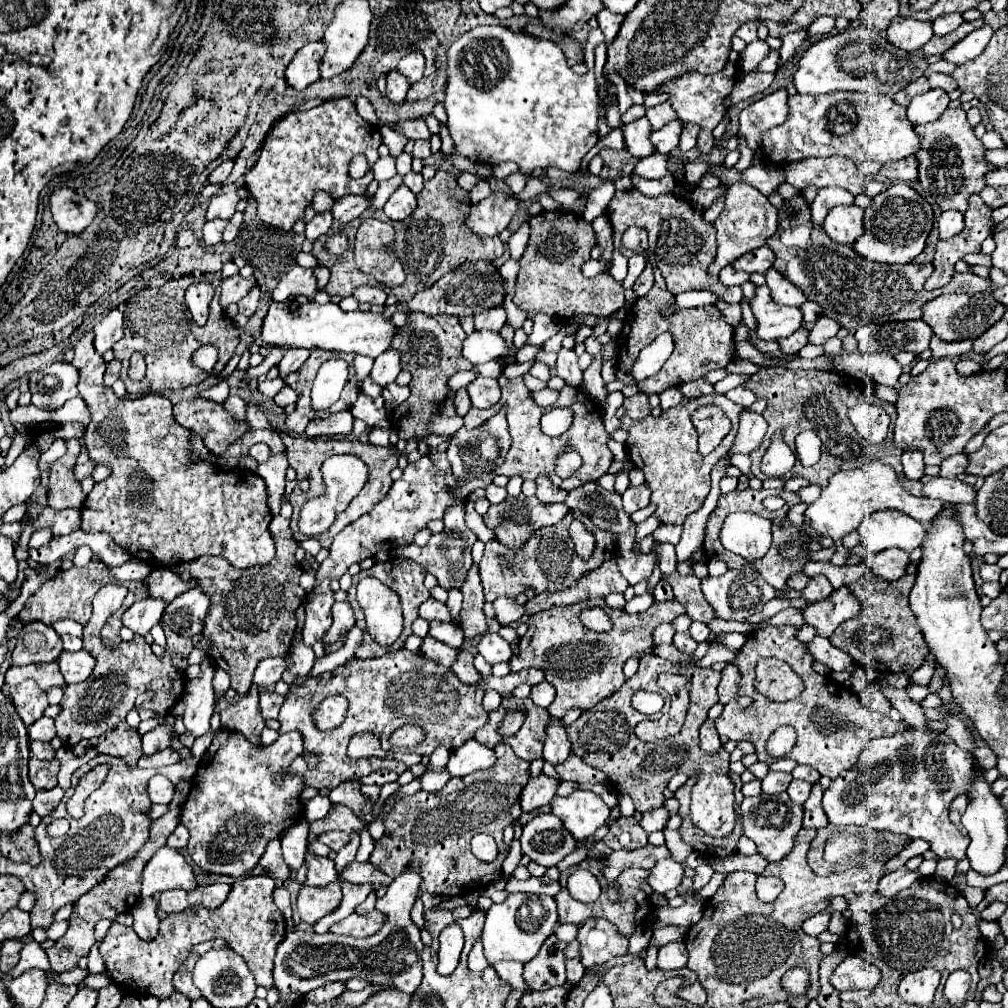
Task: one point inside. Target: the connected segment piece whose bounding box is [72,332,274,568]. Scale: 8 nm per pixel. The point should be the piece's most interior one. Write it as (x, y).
(163, 509)

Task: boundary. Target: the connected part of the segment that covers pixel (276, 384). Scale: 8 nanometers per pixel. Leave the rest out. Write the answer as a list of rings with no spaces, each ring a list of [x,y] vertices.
[[[276,378],[276,380],[264,380],[264,382],[258,382],[258,390],[266,396],[274,396],[278,390],[282,390],[286,384],[282,382],[282,378]]]

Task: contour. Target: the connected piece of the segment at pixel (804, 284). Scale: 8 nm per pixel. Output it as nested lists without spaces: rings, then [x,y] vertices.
[[[802,196],[786,202],[796,208],[796,216],[786,216],[780,212],[778,232],[768,240],[768,246],[776,254],[774,268],[784,274],[794,286],[798,286],[808,300],[820,304],[828,318],[838,320],[844,328],[852,330],[872,322],[890,322],[890,320],[916,320],[922,318],[922,306],[934,296],[942,294],[976,294],[992,288],[990,278],[980,278],[970,272],[956,272],[952,282],[946,288],[926,292],[924,282],[932,276],[934,264],[878,264],[858,256],[852,246],[834,244],[820,226],[812,226],[810,208]]]

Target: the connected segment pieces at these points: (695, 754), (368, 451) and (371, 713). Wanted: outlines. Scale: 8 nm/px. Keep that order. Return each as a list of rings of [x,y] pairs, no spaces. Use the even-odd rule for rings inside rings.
[[[642,656],[638,672],[622,684],[618,692],[608,696],[606,700],[598,702],[594,708],[584,710],[576,722],[566,726],[568,740],[572,744],[572,754],[580,756],[586,764],[600,768],[608,774],[612,780],[612,788],[618,792],[630,794],[630,798],[636,804],[638,812],[646,812],[652,808],[662,806],[664,802],[664,788],[668,786],[668,780],[676,772],[684,772],[688,776],[698,776],[699,781],[694,786],[691,794],[690,817],[693,824],[700,830],[704,830],[712,838],[724,838],[734,830],[736,824],[736,812],[734,812],[734,786],[728,777],[728,764],[730,754],[720,748],[716,754],[706,754],[700,750],[698,742],[698,728],[702,726],[702,720],[708,718],[708,708],[718,702],[716,688],[720,682],[720,672],[712,668],[698,668],[690,666],[690,680],[692,680],[692,700],[688,708],[686,722],[682,730],[676,736],[662,738],[660,742],[642,742],[634,734],[634,728],[638,722],[646,719],[659,719],[661,711],[653,716],[644,716],[630,706],[630,698],[636,690],[654,690],[662,694],[662,688],[658,688],[656,678],[660,672],[670,672],[670,662],[662,660],[658,656]],[[632,776],[638,776],[638,784]]]
[[[358,442],[358,448],[354,448],[354,456],[358,456],[360,460],[366,462],[366,466],[370,468],[370,478],[366,482],[366,490],[362,490],[352,504],[338,516],[338,520],[318,538],[332,538],[350,522],[354,522],[356,518],[360,518],[362,514],[366,514],[376,502],[380,502],[386,492],[392,486],[390,480],[390,470],[398,466],[398,454],[390,454],[384,446],[374,446],[374,444],[362,444]]]
[[[398,650],[390,652],[382,658],[372,658],[372,660],[360,660],[352,658],[344,666],[322,674],[320,678],[308,678],[300,686],[290,684],[290,690],[286,694],[286,702],[280,708],[280,732],[290,732],[298,730],[304,738],[304,748],[320,756],[318,768],[310,770],[306,766],[304,756],[298,756],[292,762],[292,772],[300,774],[306,782],[306,786],[314,788],[336,788],[340,782],[346,780],[360,781],[360,778],[372,774],[379,769],[387,769],[402,774],[408,768],[404,763],[395,759],[358,759],[352,760],[346,754],[346,746],[350,738],[358,732],[374,732],[380,742],[384,744],[384,750],[390,750],[390,734],[404,726],[404,724],[414,724],[424,730],[426,738],[416,746],[410,748],[412,752],[418,752],[420,756],[432,754],[432,750],[438,744],[444,744],[448,750],[460,748],[466,740],[474,736],[482,724],[486,724],[488,716],[482,708],[482,698],[484,690],[496,690],[502,696],[512,696],[512,690],[520,686],[522,682],[528,682],[530,686],[538,684],[544,680],[544,672],[538,668],[528,668],[520,672],[510,672],[504,678],[488,676],[482,680],[480,686],[466,686],[462,684],[452,670],[442,668],[440,664],[424,658],[418,652],[408,652],[408,650]],[[438,676],[442,676],[442,686],[437,686]],[[326,696],[344,696],[348,700],[348,714],[344,722],[338,728],[332,730],[316,730],[312,722],[312,710],[322,702]]]

